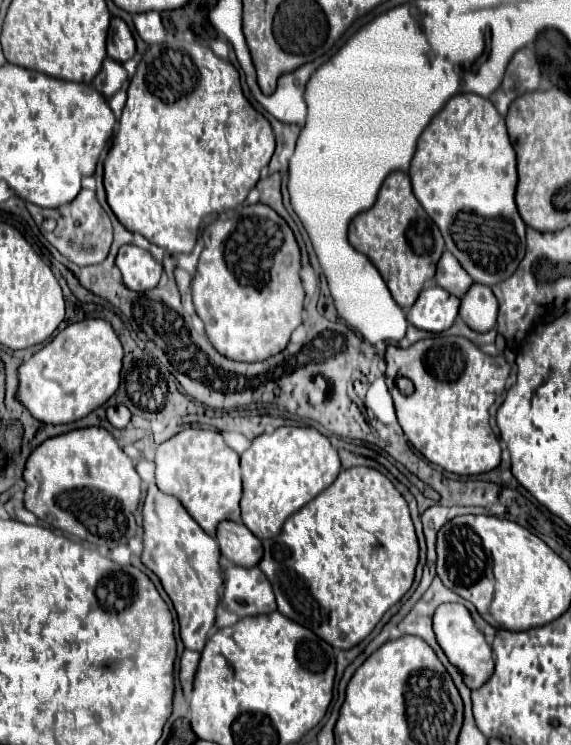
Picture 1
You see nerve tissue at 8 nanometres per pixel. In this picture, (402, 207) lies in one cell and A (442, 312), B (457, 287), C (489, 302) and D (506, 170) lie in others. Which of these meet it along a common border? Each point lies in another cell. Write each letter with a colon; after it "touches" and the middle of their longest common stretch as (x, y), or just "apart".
A: touches (416, 297)
B: touches (436, 264)
C: apart
D: touches (426, 211)

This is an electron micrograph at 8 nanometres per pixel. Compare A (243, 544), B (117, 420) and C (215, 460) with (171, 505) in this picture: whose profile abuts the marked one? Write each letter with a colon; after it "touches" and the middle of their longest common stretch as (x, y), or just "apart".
A: touches (219, 547)
B: apart
C: touches (185, 510)

